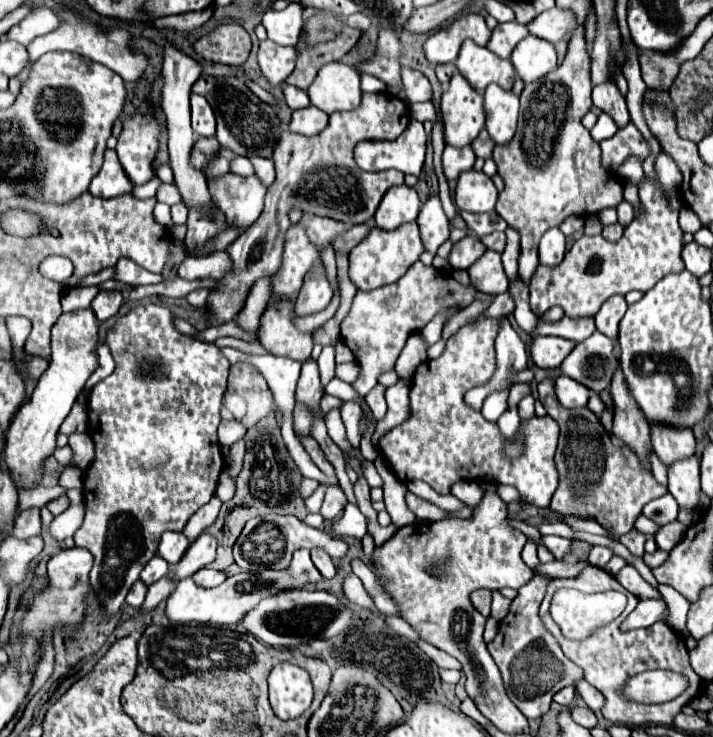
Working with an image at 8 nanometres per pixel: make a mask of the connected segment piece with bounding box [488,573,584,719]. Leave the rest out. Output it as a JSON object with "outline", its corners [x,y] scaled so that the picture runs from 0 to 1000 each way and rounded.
{"outline":[[[752,777],[746,788],[727,799],[724,813],[718,815],[712,834],[701,844],[701,856],[690,872],[684,872],[684,883],[693,891],[704,919],[712,946],[727,957],[727,962],[741,973],[760,973],[774,954],[774,946],[791,932],[808,932],[808,927],[819,919],[816,908],[797,897],[788,886],[783,870],[763,853],[755,837],[755,824],[763,813],[766,796],[774,786],[769,780]]]}

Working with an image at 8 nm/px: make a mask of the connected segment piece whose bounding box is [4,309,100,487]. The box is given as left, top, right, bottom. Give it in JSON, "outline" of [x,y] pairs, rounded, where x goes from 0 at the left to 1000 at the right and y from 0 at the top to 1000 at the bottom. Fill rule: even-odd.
{"outline":[[[129,419],[87,425],[79,441],[73,444],[70,495],[56,512],[42,544],[28,552],[8,588],[6,626],[14,636],[22,661],[50,661],[53,653],[59,650],[59,628],[65,620],[73,617],[79,607],[79,588],[93,563],[98,560],[101,550],[107,547],[107,539],[118,528],[118,520],[135,503],[137,465],[140,465],[137,438]]]}

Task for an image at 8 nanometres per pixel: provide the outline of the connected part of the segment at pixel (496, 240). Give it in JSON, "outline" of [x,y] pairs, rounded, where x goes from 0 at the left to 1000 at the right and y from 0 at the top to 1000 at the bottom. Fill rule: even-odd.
{"outline":[[[696,313],[696,316],[687,316],[687,319],[676,322],[676,330],[679,330],[684,338],[690,338],[690,341],[704,343],[704,341],[707,341],[707,335],[710,335],[710,319]]]}

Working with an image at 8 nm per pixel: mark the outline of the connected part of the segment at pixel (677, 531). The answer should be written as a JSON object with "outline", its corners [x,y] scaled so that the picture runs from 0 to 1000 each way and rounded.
{"outline":[[[947,707],[923,718],[917,723],[917,731],[920,731],[920,739],[923,745],[931,745],[931,748],[940,748],[945,745],[954,734],[957,734],[955,710]]]}

